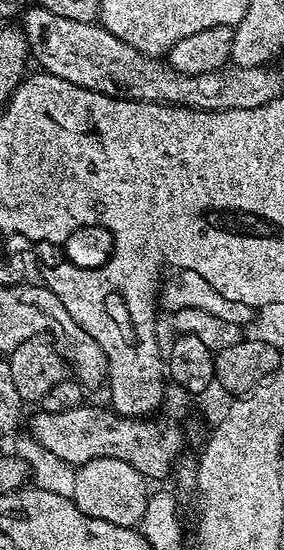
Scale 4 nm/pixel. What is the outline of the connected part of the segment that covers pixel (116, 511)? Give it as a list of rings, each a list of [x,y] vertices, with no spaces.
[[[91,459],[85,465],[76,466],[75,491],[72,497],[83,515],[91,515],[95,519],[107,519],[107,523],[115,523],[124,529],[140,526],[144,518],[150,494],[145,491],[147,479],[131,463],[123,463],[123,459]]]

